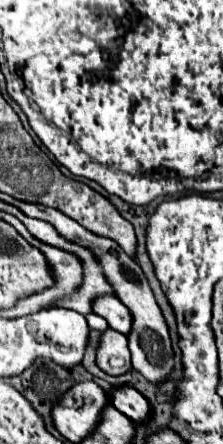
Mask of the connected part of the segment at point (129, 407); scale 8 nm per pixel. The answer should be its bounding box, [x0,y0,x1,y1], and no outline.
[111,384,153,422]

